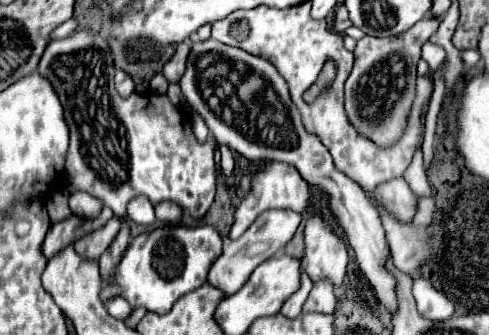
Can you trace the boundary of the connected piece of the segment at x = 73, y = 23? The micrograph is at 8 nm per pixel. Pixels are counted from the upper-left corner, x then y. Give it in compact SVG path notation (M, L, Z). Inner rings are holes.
M70 19L70 21L66 21L66 23L62 23L60 27L56 27L56 29L54 29L52 39L58 39L58 37L68 37L68 35L72 35L72 33L76 31L76 27L78 27L78 21L76 21L76 19Z

